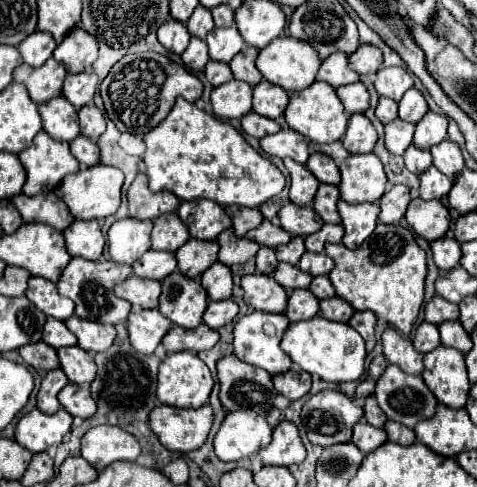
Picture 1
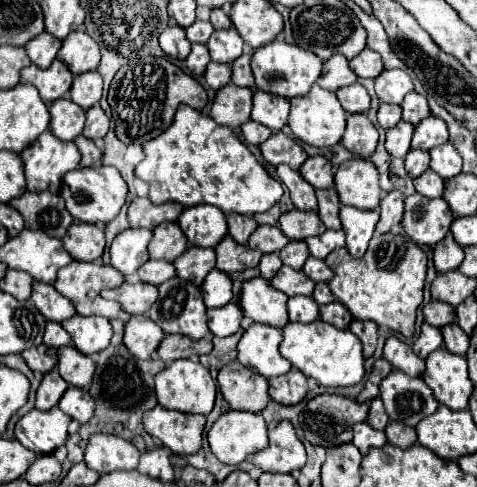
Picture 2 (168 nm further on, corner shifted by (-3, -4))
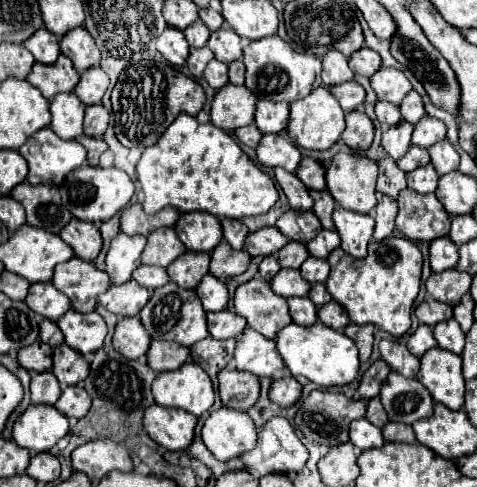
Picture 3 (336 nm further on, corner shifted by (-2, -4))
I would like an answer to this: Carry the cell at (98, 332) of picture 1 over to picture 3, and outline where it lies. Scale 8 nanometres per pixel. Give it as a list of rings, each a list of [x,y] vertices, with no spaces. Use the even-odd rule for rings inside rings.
[[[67,310],[55,324],[63,332],[65,344],[81,354],[97,352],[107,336],[105,320],[97,312],[79,314],[75,310]]]

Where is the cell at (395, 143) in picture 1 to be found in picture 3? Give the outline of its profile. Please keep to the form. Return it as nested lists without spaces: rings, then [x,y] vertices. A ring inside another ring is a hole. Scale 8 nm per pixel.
[[[401,120],[397,126],[391,126],[383,132],[381,146],[389,152],[389,156],[393,156],[393,160],[399,160],[409,150],[411,132],[413,132],[413,126],[407,124],[405,120]]]

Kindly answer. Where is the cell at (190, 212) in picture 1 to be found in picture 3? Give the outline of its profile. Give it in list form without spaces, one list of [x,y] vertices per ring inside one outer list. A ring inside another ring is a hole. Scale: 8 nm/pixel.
[[[207,212],[181,214],[175,224],[175,232],[185,248],[193,252],[211,252],[223,240],[219,220],[215,216],[207,216]]]

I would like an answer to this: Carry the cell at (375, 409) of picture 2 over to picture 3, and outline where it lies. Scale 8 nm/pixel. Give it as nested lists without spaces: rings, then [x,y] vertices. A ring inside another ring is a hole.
[[[373,398],[373,400],[369,402],[365,418],[367,418],[371,424],[379,426],[379,428],[383,428],[383,426],[387,424],[387,414],[385,414],[385,410],[383,410],[383,406],[381,406],[381,400],[379,400],[379,398]]]

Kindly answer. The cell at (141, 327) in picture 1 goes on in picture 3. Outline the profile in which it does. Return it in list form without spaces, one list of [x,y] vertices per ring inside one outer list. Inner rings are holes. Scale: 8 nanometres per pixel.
[[[121,318],[115,326],[113,334],[113,346],[119,354],[127,356],[129,360],[137,360],[147,352],[151,344],[151,338],[147,336],[143,324],[139,324],[139,318]]]

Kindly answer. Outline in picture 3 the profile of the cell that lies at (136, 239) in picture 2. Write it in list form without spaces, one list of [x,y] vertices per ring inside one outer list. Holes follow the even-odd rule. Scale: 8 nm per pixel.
[[[123,232],[113,238],[105,258],[105,272],[109,274],[113,284],[123,284],[131,280],[133,270],[141,266],[141,252],[145,248],[145,242],[145,236],[129,236]]]

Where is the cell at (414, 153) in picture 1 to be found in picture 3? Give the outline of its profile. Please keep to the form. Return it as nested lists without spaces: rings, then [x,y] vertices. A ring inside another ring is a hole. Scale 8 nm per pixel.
[[[411,146],[409,152],[397,160],[397,164],[403,172],[411,172],[419,166],[425,166],[427,162],[429,162],[429,152],[425,148],[419,148],[419,146]]]

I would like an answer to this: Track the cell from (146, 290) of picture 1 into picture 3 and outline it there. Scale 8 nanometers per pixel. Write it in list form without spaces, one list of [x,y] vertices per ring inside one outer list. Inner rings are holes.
[[[129,280],[121,286],[111,286],[107,292],[103,292],[97,302],[113,312],[115,316],[137,316],[141,308],[147,304],[151,292],[143,286],[139,286],[135,280]]]

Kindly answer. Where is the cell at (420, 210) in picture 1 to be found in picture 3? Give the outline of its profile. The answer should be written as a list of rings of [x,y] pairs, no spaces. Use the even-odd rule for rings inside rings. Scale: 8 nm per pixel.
[[[403,190],[397,198],[397,228],[409,240],[435,240],[449,234],[451,218],[435,194],[419,194],[415,190]]]

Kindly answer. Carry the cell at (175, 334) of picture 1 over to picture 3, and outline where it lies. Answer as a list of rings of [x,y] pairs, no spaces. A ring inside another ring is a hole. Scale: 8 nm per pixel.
[[[161,340],[151,342],[149,352],[147,352],[147,364],[155,372],[175,370],[181,364],[185,364],[187,358],[189,358],[189,348],[183,348],[179,344],[167,344]]]

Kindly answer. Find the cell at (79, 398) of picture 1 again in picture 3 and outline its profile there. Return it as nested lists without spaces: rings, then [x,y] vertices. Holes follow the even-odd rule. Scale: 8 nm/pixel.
[[[81,384],[67,386],[61,394],[61,398],[55,402],[55,408],[59,412],[63,412],[69,420],[79,420],[89,412],[91,398],[87,396],[87,392]]]

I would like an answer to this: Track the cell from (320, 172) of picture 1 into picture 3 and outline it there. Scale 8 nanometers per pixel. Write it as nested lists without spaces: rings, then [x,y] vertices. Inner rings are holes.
[[[305,156],[305,158],[301,160],[301,164],[299,164],[299,168],[297,168],[295,174],[297,174],[297,176],[301,178],[301,182],[303,182],[307,188],[311,188],[311,190],[323,190],[323,188],[327,188],[327,186],[325,186],[325,168],[323,168],[315,158]]]

